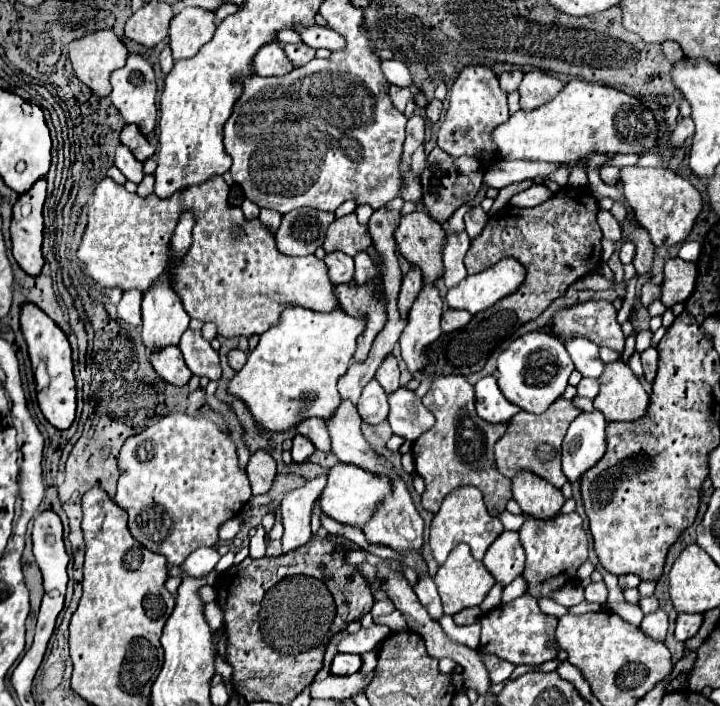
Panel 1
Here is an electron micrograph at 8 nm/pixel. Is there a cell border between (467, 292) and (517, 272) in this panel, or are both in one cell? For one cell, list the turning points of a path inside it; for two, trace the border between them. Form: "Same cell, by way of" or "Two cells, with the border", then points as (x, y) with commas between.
Same cell, by way of (470, 293), (478, 288)

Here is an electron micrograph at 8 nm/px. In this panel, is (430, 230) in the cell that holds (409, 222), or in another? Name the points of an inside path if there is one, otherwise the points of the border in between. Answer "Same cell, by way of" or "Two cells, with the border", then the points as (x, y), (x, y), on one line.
Same cell, by way of (417, 231)

